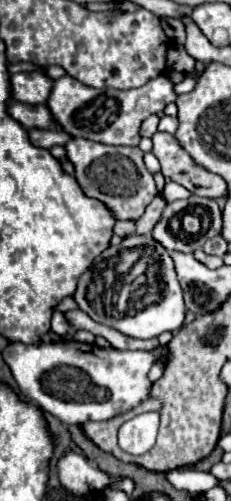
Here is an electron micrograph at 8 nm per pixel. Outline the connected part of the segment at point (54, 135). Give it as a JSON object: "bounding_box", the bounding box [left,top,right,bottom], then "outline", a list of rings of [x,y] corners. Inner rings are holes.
{"bounding_box":[28,128,70,148],"outline":[[[40,128],[28,130],[28,138],[30,138],[32,146],[38,146],[38,148],[64,146],[70,140],[70,136],[66,132],[60,132],[60,130],[40,130]]]}

